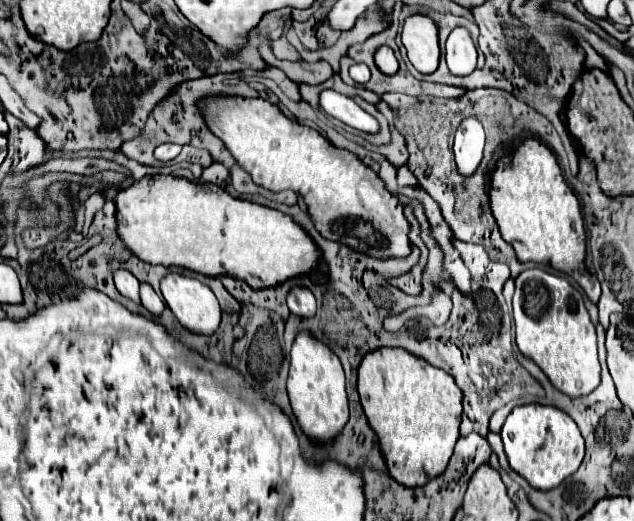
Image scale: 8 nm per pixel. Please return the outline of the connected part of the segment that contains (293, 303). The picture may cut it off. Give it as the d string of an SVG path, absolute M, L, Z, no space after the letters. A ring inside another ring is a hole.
M293 287L287 295L289 311L297 317L313 317L315 315L315 297L305 287Z

